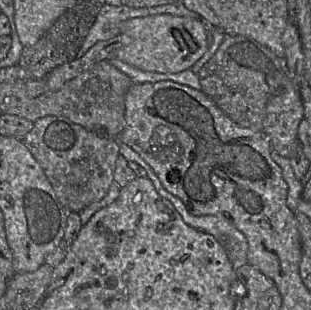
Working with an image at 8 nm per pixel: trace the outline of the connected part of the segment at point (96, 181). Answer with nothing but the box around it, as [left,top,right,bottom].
[24,116,120,212]

